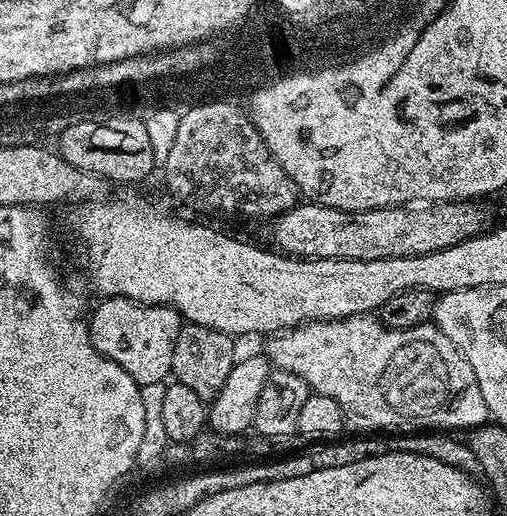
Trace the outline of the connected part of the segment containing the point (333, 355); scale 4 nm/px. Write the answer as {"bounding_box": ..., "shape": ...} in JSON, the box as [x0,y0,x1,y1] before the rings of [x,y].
{"bounding_box":[265,315,489,435],"shape":[[[371,315],[362,317],[343,317],[340,321],[308,321],[305,325],[296,325],[295,328],[274,334],[265,350],[265,356],[275,369],[284,369],[301,379],[305,379],[308,390],[329,395],[344,411],[346,420],[351,421],[359,429],[384,429],[392,435],[400,434],[420,434],[424,431],[457,431],[464,429],[470,431],[481,425],[488,424],[489,414],[485,407],[485,398],[481,395],[481,387],[477,387],[477,375],[473,375],[473,367],[463,358],[462,351],[452,343],[446,335],[441,332],[438,325],[428,323],[409,327],[408,329],[391,329],[382,321]]]}

